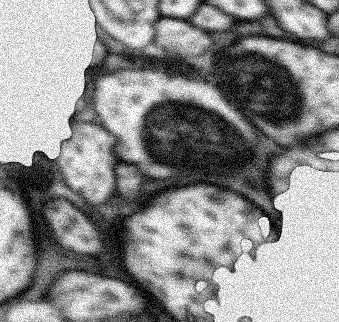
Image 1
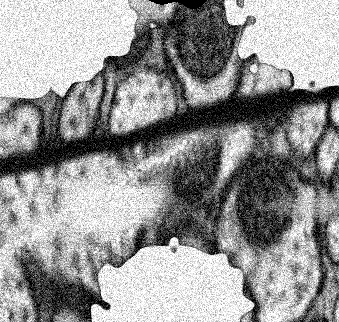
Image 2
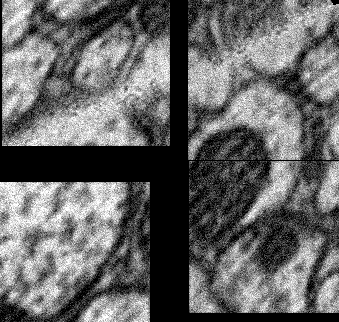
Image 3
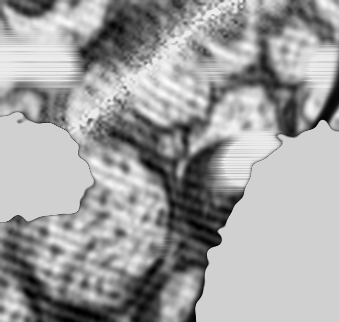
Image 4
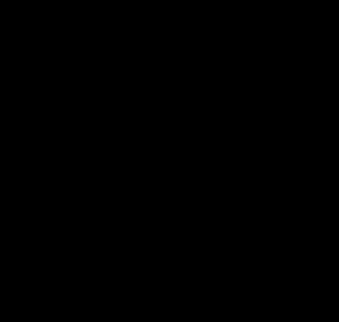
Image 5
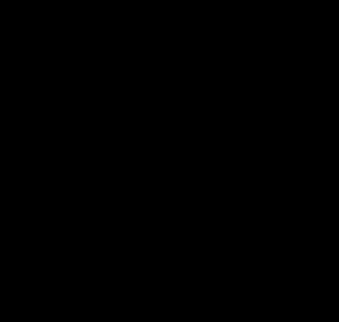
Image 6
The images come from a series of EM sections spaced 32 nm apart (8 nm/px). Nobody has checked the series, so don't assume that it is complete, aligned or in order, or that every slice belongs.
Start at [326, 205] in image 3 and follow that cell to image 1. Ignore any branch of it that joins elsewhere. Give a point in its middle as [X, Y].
[175, 37]

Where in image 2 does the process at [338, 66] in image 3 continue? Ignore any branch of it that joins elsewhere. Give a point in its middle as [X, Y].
[266, 81]

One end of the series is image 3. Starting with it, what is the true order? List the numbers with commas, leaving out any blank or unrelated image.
3, 2, 4, 1

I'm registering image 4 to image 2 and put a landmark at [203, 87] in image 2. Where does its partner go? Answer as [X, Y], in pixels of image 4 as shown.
[231, 52]

